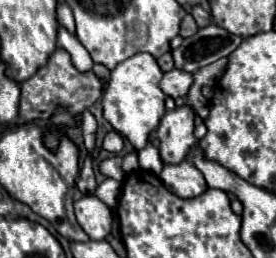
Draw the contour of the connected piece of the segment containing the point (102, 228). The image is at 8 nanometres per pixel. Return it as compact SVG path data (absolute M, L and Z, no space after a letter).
M85 195L75 201L75 217L81 229L89 235L89 239L105 239L111 233L111 209L95 195Z

